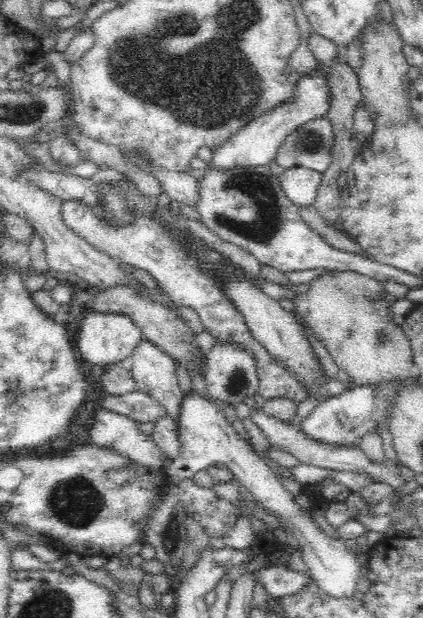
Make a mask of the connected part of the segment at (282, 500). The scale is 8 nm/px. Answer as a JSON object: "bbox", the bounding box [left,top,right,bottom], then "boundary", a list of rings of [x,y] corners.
{"bbox":[166,387,363,599],"boundary":[[[194,387],[182,396],[178,414],[178,435],[180,452],[166,469],[167,479],[173,486],[184,479],[193,479],[200,470],[211,466],[227,468],[239,485],[245,487],[259,506],[281,517],[282,526],[290,529],[302,550],[302,558],[309,575],[318,584],[318,588],[333,599],[351,599],[357,592],[356,584],[363,568],[346,542],[326,536],[319,526],[312,521],[309,510],[302,510],[295,502],[295,497],[281,484],[272,464],[256,453],[248,439],[242,439],[225,419],[218,403],[207,399],[202,387]]]}

